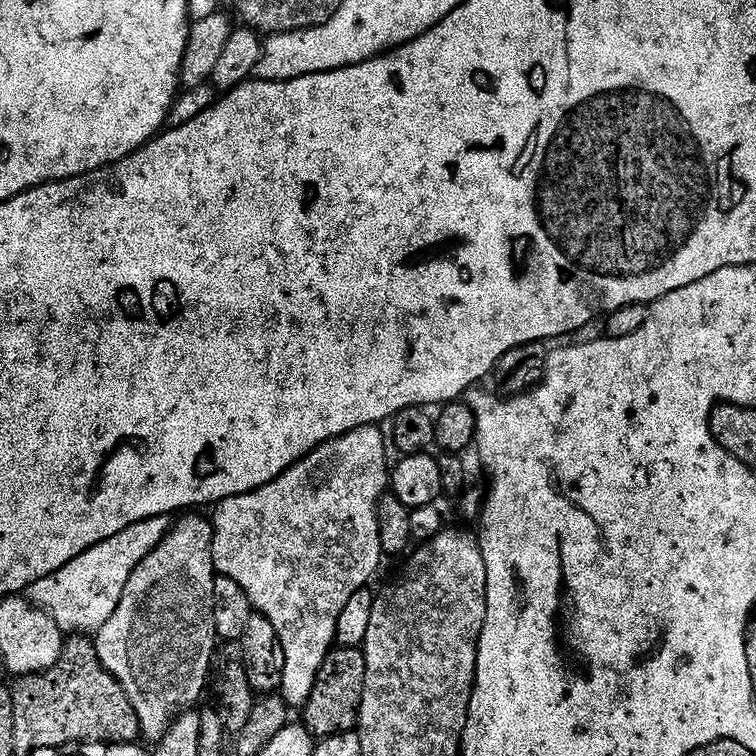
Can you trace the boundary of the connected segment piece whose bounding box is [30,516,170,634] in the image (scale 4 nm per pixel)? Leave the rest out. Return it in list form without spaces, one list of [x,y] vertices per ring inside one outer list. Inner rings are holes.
[[[168,516],[146,518],[142,522],[134,522],[134,526],[126,526],[126,530],[114,534],[114,538],[98,542],[98,546],[90,546],[90,550],[78,554],[78,558],[66,562],[62,570],[46,574],[46,578],[38,578],[38,582],[30,585],[32,603],[49,612],[65,634],[99,632],[106,622],[110,622],[110,614],[118,610],[118,602],[122,602],[130,574],[134,574],[142,558],[153,552],[162,538],[166,538],[169,527]]]

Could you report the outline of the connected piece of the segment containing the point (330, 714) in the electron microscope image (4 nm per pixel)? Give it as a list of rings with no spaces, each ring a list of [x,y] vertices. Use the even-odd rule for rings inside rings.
[[[333,647],[322,662],[314,690],[302,709],[303,723],[317,738],[350,732],[357,727],[360,718],[360,703],[366,682],[366,658],[359,647]]]

